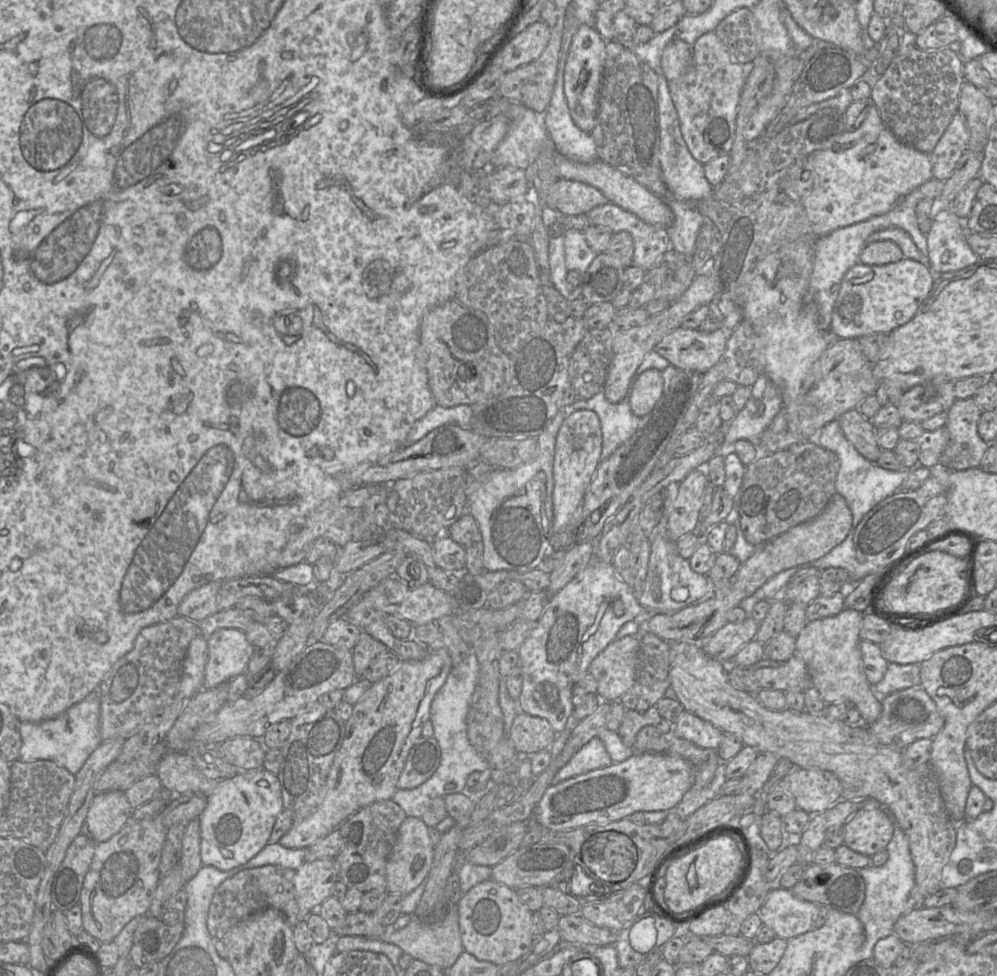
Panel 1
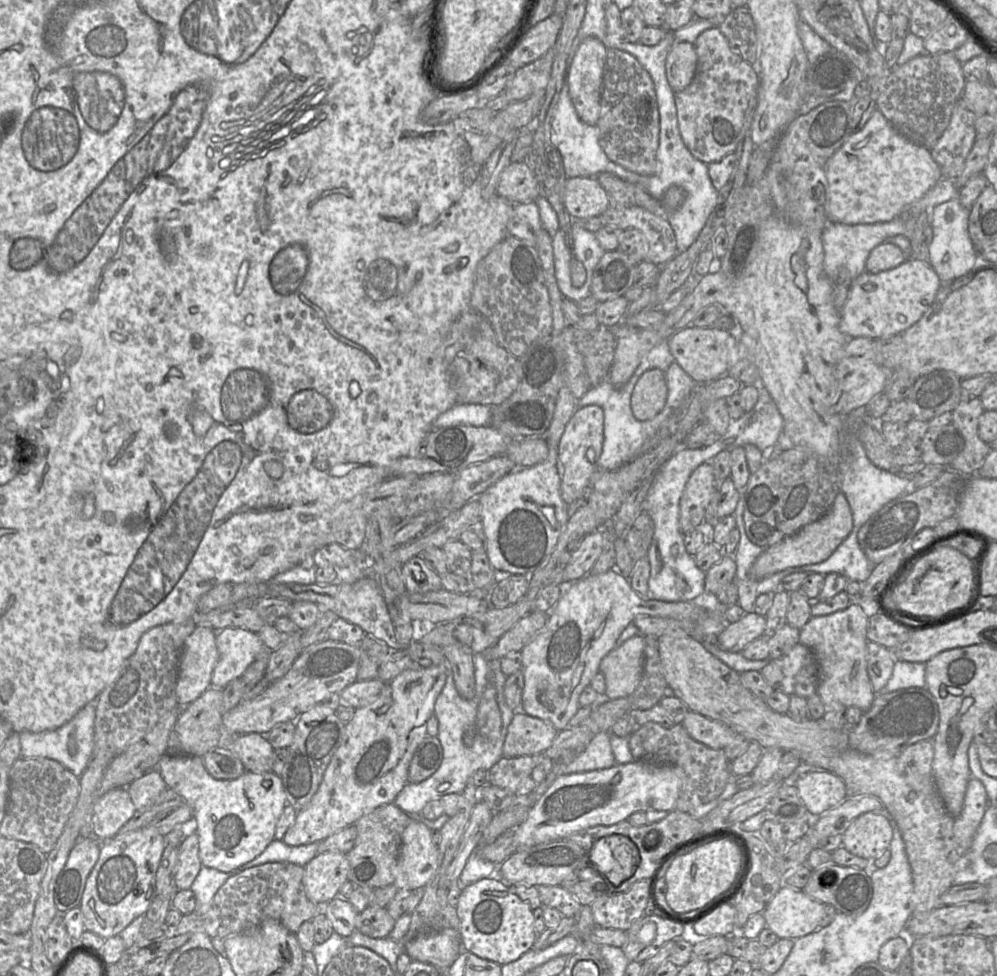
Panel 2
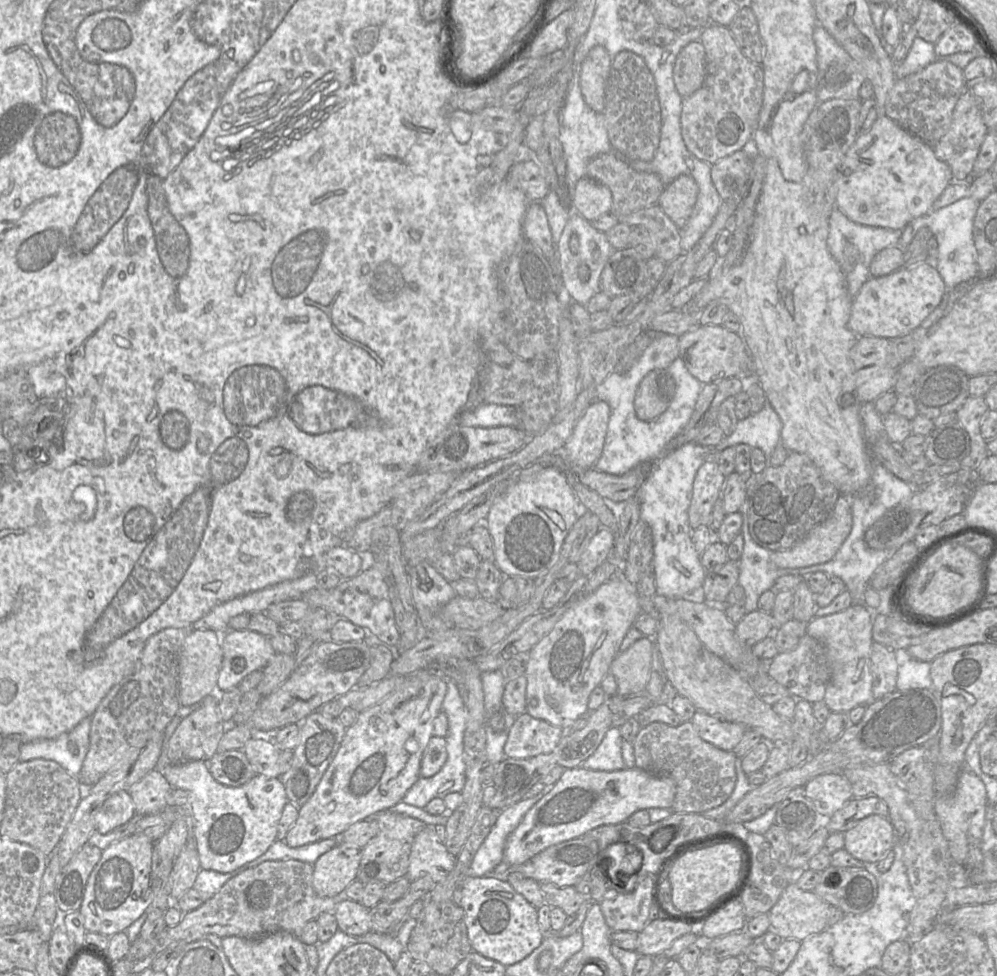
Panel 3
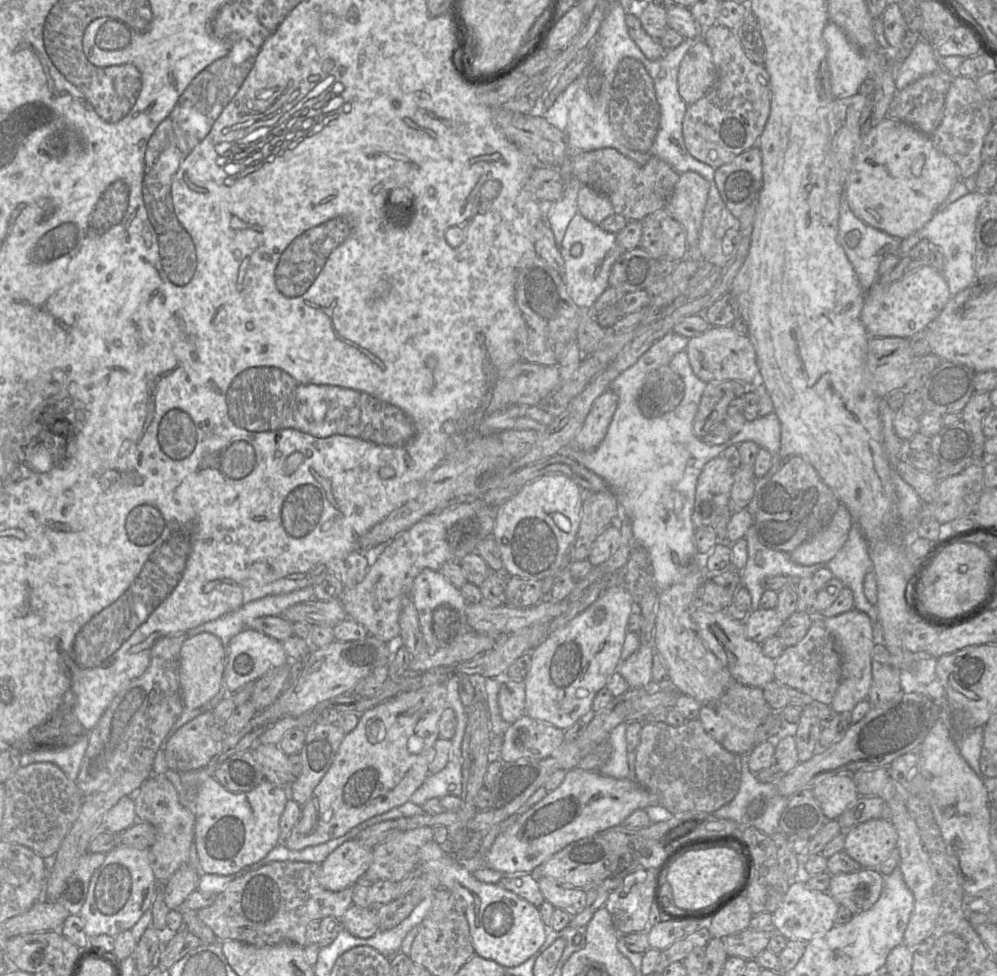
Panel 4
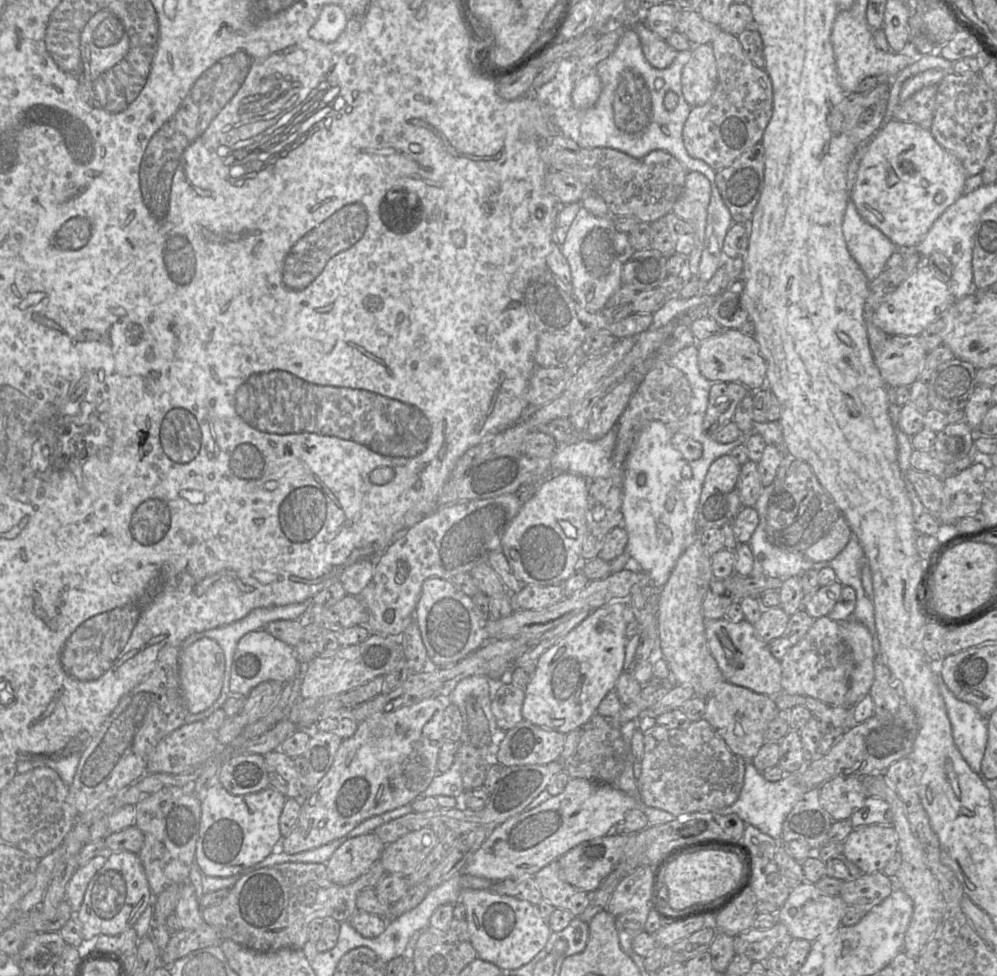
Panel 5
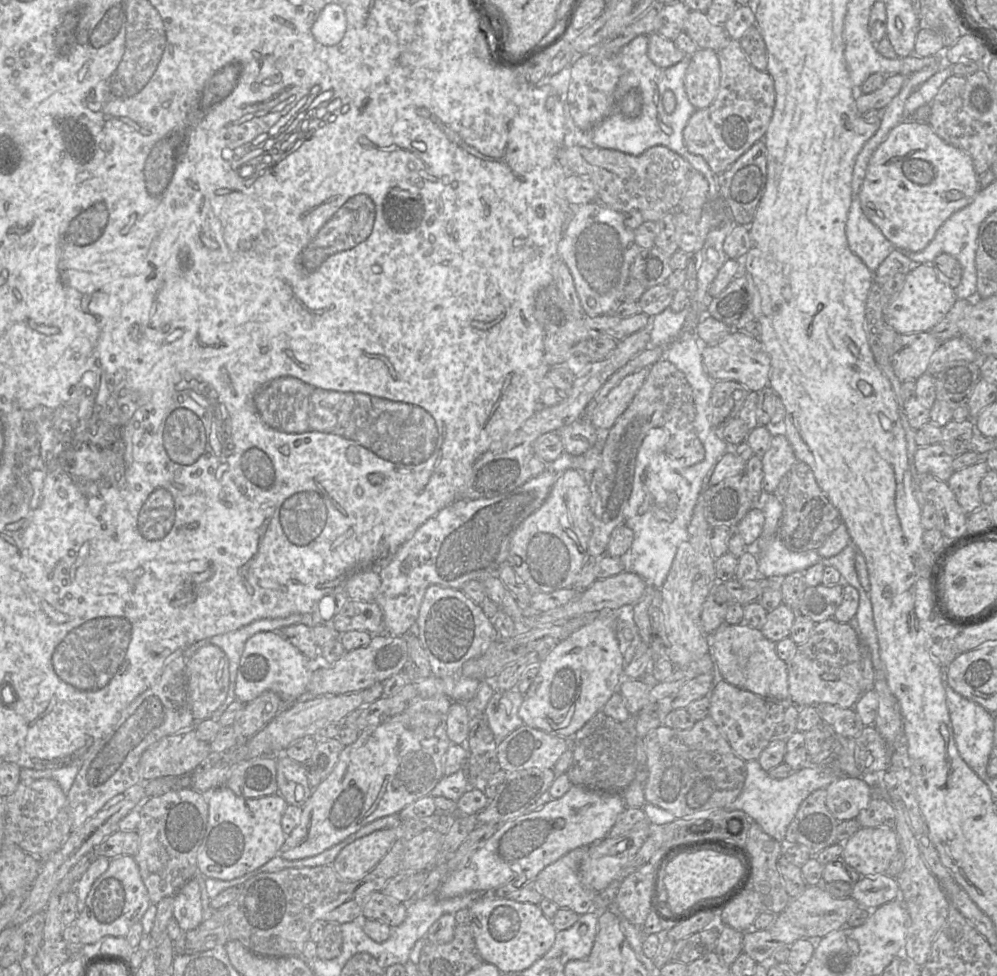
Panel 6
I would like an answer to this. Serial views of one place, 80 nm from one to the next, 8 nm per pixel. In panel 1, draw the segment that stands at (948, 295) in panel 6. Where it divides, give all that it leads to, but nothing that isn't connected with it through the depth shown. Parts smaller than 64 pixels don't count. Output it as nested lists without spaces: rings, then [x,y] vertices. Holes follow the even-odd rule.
[[[905,257],[879,266],[855,264],[842,279],[832,312],[830,334],[846,339],[892,332],[915,316],[932,290],[934,277],[931,268]]]

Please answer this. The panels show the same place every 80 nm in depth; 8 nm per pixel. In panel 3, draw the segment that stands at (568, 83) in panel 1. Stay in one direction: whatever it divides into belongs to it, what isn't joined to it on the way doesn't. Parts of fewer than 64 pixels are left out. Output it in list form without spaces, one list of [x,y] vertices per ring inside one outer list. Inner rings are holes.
[[[600,45],[594,46],[580,67],[580,89],[587,105],[597,113],[605,107],[605,88],[609,77],[611,58]]]

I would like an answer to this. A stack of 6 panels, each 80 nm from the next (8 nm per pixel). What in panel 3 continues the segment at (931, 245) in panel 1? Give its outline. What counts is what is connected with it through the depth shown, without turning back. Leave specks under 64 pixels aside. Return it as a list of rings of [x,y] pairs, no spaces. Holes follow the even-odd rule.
[[[967,196],[935,211],[911,220],[903,229],[898,246],[906,249],[916,232],[922,227],[928,227],[938,244],[938,256],[935,268],[942,277],[946,289],[953,289],[958,284],[975,277],[978,273],[977,253],[974,247],[972,228],[977,209],[981,201]]]

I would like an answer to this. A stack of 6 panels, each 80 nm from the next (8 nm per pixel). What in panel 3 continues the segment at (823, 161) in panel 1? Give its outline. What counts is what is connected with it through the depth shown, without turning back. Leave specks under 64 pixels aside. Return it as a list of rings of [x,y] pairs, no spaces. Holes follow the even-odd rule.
[[[884,114],[877,117],[867,132],[860,133],[847,151],[840,168],[836,207],[855,223],[902,230],[911,220],[929,213],[934,201],[952,180],[950,167],[935,156],[933,146]]]

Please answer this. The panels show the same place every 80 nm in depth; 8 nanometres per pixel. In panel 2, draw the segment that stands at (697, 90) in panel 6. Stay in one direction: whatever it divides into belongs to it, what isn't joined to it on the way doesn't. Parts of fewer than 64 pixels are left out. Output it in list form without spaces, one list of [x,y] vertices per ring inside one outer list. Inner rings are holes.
[[[682,42],[674,46],[665,62],[666,78],[671,89],[683,91],[693,80],[697,68],[695,46]]]

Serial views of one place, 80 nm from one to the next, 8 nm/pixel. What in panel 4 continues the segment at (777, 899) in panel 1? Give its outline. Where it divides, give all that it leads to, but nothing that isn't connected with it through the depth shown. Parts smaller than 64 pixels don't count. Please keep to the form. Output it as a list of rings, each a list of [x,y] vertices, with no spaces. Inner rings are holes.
[[[802,874],[801,877],[791,882],[782,902],[772,913],[772,928],[788,941],[808,943],[835,926],[839,906],[829,893],[822,893],[810,888]]]

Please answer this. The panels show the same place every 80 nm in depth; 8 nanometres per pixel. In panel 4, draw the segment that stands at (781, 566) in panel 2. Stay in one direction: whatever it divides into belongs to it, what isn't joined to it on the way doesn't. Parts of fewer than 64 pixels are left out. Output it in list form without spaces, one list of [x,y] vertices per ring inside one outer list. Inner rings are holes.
[[[840,503],[830,523],[810,540],[794,549],[790,558],[803,566],[830,561],[845,544],[852,524],[853,518],[849,510]]]

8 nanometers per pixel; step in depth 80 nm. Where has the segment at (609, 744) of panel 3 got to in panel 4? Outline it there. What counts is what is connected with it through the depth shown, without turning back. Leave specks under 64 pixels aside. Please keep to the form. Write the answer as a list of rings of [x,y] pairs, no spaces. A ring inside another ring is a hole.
[[[621,723],[609,734],[612,746],[609,760],[598,770],[599,773],[616,779],[635,779],[635,751],[628,750],[626,729],[628,723]]]

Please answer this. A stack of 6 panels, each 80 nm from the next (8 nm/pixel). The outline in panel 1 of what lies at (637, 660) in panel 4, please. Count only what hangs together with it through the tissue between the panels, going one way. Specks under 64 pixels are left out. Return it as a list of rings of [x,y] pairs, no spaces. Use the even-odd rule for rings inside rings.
[[[628,635],[622,639],[615,639],[591,662],[588,673],[597,680],[596,695],[601,700],[619,701],[620,697],[634,685],[638,651],[637,638]]]

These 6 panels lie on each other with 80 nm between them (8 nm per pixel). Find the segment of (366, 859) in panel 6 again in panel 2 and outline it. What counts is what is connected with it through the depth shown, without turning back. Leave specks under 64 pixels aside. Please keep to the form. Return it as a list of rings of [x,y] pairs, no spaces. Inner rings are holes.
[[[341,852],[317,854],[304,866],[303,886],[307,898],[315,904],[326,904],[338,897],[341,886],[348,880],[349,862]]]

